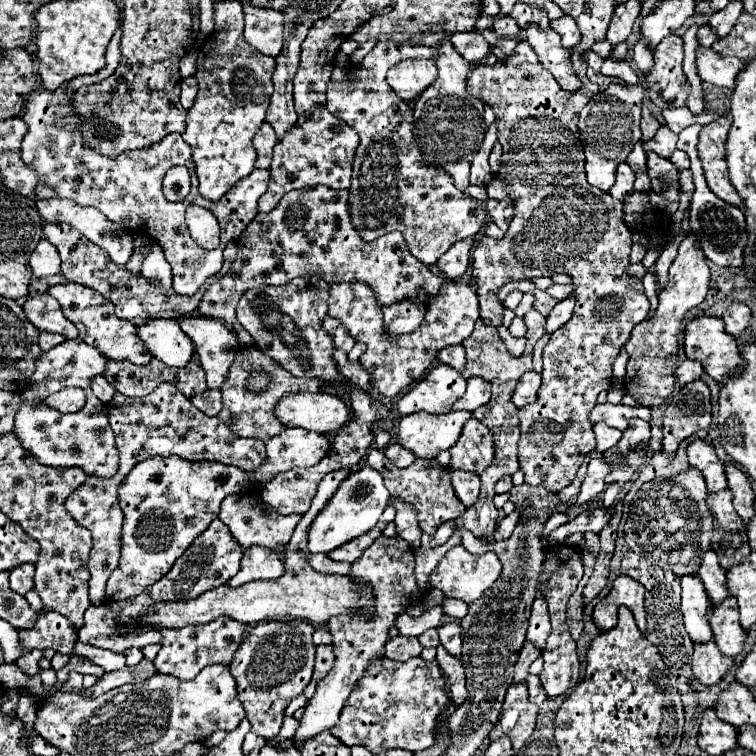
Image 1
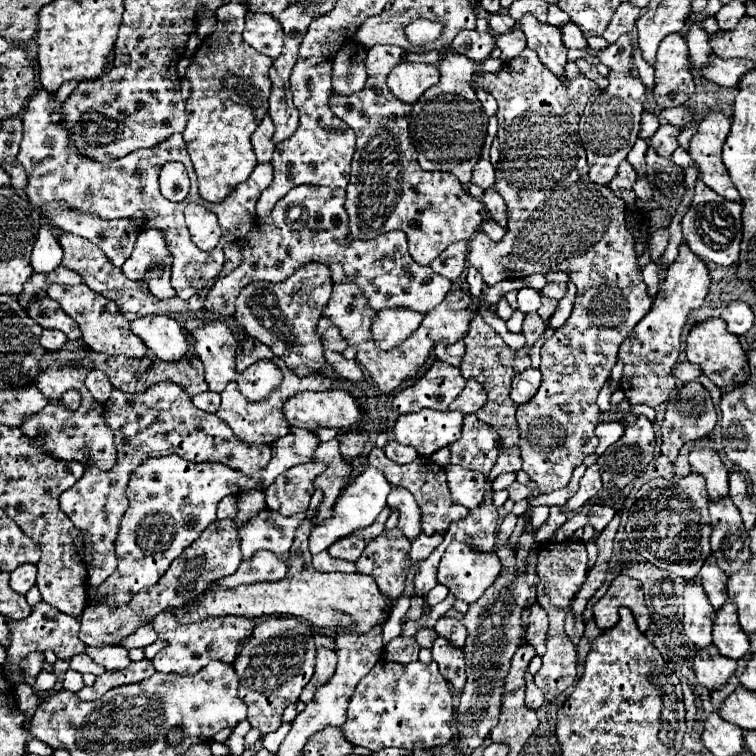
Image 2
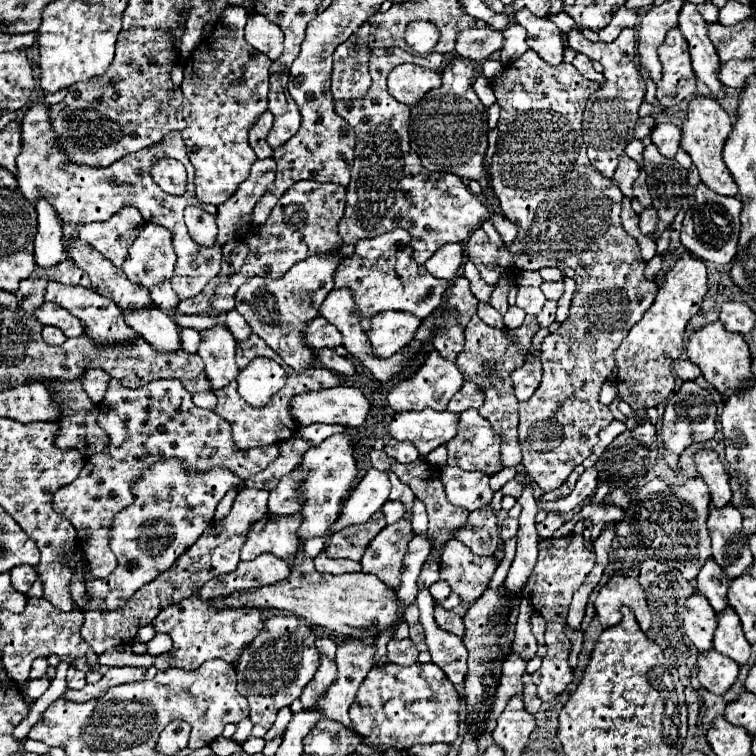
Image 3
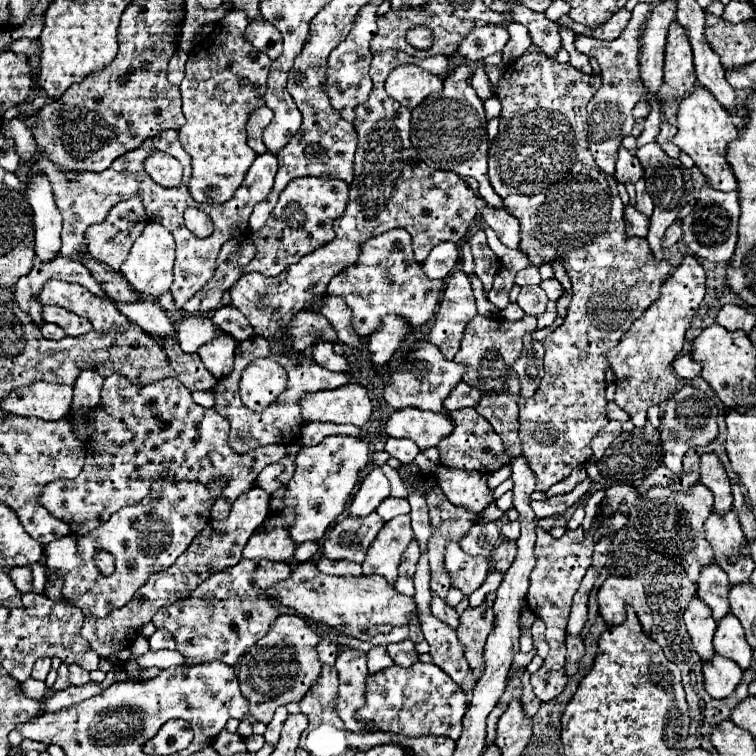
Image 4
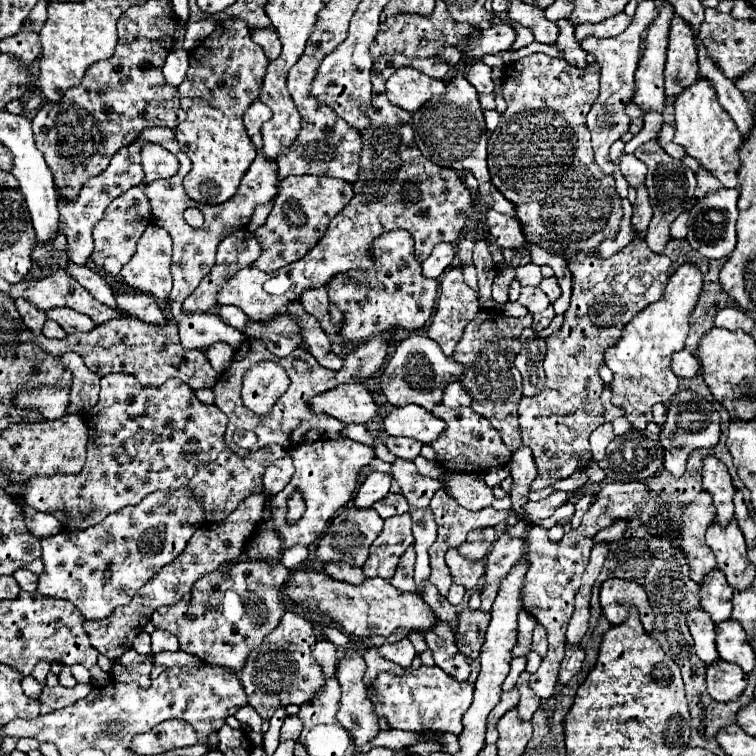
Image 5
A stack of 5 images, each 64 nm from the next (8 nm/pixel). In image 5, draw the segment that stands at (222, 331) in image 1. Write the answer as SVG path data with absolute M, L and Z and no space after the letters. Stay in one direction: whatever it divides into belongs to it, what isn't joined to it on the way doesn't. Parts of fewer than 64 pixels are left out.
M216 342L212 346L208 346L204 350L204 354L208 356L208 362L212 364L212 368L222 374L224 370L228 370L228 364L232 362L232 354L234 354L234 348L230 344L224 344L224 342Z

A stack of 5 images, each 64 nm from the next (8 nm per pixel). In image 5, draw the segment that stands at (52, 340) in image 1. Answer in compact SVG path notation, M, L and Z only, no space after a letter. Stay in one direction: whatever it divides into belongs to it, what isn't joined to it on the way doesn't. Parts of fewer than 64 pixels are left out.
M46 320L44 328L42 328L42 334L44 334L46 338L64 338L64 336L66 336L66 332L64 332L56 322L52 322L52 320Z

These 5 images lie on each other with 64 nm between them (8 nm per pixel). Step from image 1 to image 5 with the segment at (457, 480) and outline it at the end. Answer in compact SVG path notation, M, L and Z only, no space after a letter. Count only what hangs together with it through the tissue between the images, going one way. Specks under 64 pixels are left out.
M446 472L444 490L466 510L482 510L493 503L493 490L484 484L483 474Z

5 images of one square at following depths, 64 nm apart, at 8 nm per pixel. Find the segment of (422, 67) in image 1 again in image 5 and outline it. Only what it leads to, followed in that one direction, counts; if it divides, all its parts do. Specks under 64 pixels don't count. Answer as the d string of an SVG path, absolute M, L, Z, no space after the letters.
M398 68L386 80L386 94L392 104L416 112L432 96L442 96L446 84L438 78L430 78L414 68Z

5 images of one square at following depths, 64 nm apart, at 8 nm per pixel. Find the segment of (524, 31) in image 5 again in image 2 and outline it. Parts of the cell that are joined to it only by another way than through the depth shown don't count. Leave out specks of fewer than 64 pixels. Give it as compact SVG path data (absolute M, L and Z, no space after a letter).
M520 28L508 32L508 34L500 34L495 36L496 46L502 50L502 60L508 62L516 56L522 54L522 50L526 48L526 40L524 40L524 32Z

